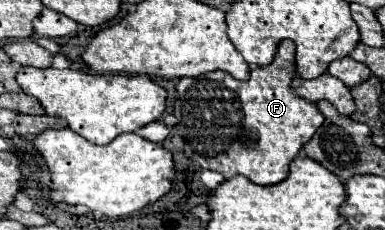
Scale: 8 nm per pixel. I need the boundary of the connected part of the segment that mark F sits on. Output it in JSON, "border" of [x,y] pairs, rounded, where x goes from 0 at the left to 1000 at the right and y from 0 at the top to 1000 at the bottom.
{"border":[[[738,170],[722,196],[712,265],[691,291],[655,300],[644,352],[618,352],[587,309],[545,309],[519,335],[462,343],[457,430],[452,448],[431,448],[436,474],[421,517],[442,552],[442,587],[462,587],[478,604],[478,665],[488,691],[499,691],[530,735],[577,752],[587,778],[608,761],[634,761],[670,804],[712,804],[743,778],[748,709],[774,674],[784,630],[810,604],[810,587],[842,526],[836,491],[816,465],[816,448],[753,396],[753,352],[769,326],[764,213],[764,187]]]}

